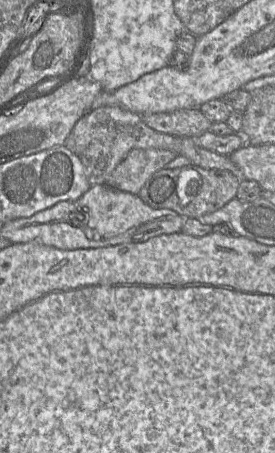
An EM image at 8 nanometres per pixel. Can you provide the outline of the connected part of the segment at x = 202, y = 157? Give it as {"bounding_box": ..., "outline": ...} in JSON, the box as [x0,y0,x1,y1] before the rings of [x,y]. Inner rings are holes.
{"bounding_box":[65,106,238,185],"outline":[[[103,106],[87,112],[74,125],[65,146],[79,157],[91,185],[106,184],[113,170],[134,148],[171,150],[187,157],[191,164],[199,167],[238,173],[229,155],[200,147],[191,137],[157,132],[143,122],[141,115],[119,106]]]}

